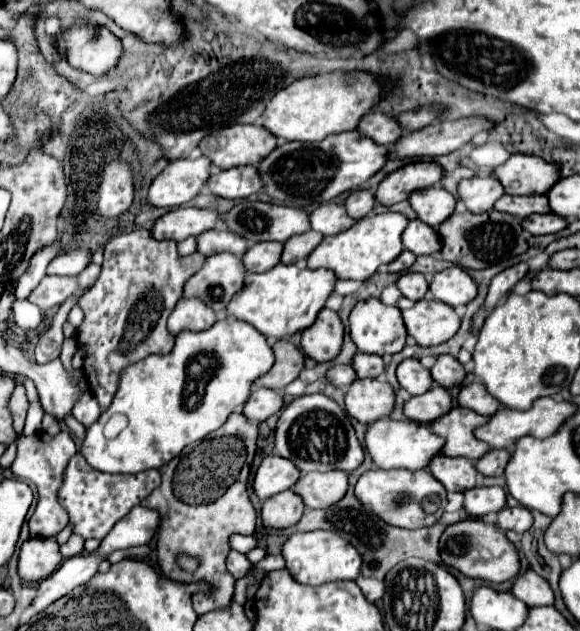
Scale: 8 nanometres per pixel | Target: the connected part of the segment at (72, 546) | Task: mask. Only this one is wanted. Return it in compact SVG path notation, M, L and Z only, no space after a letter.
M70 535L70 539L68 539L64 545L60 545L60 553L62 553L64 559L82 553L82 549L84 549L84 541L82 541L82 537L74 537L74 535Z

